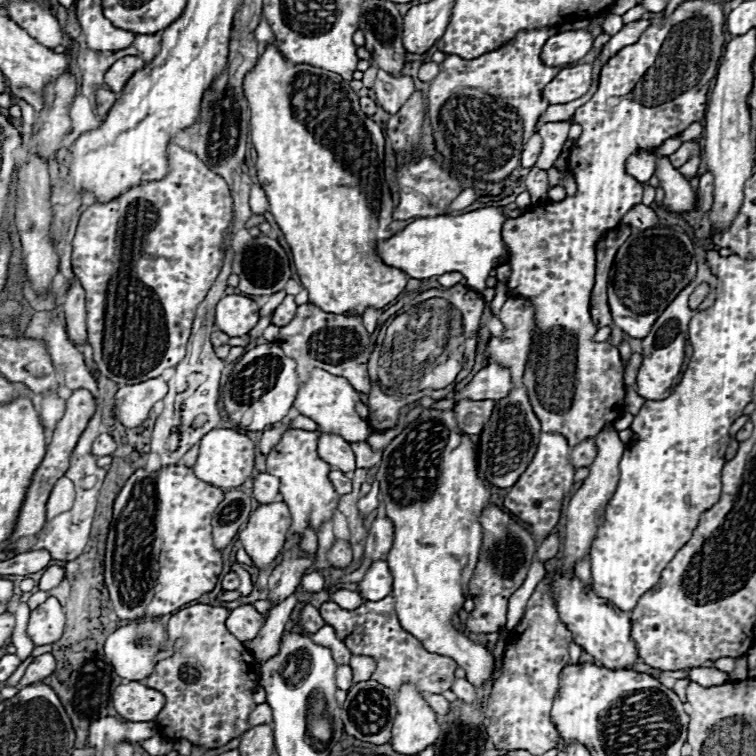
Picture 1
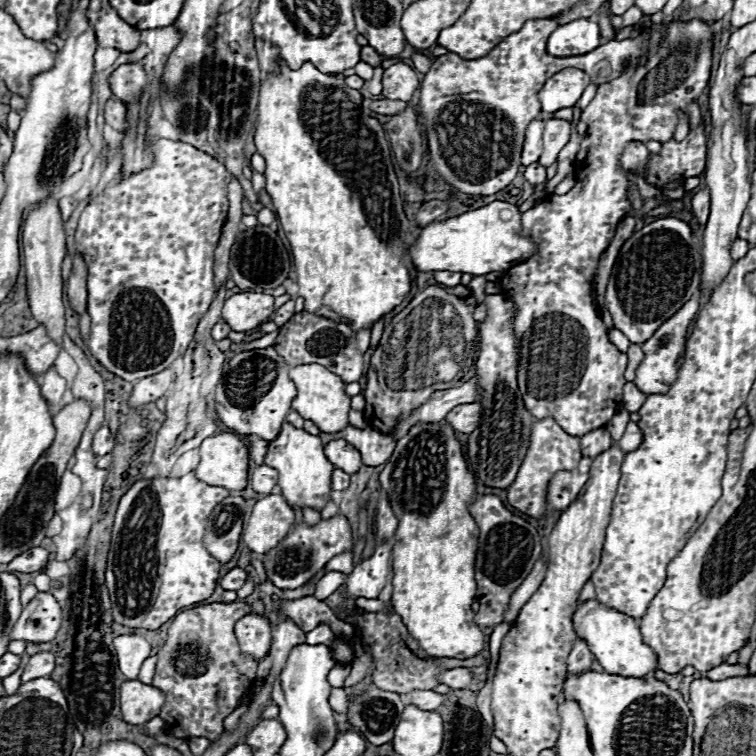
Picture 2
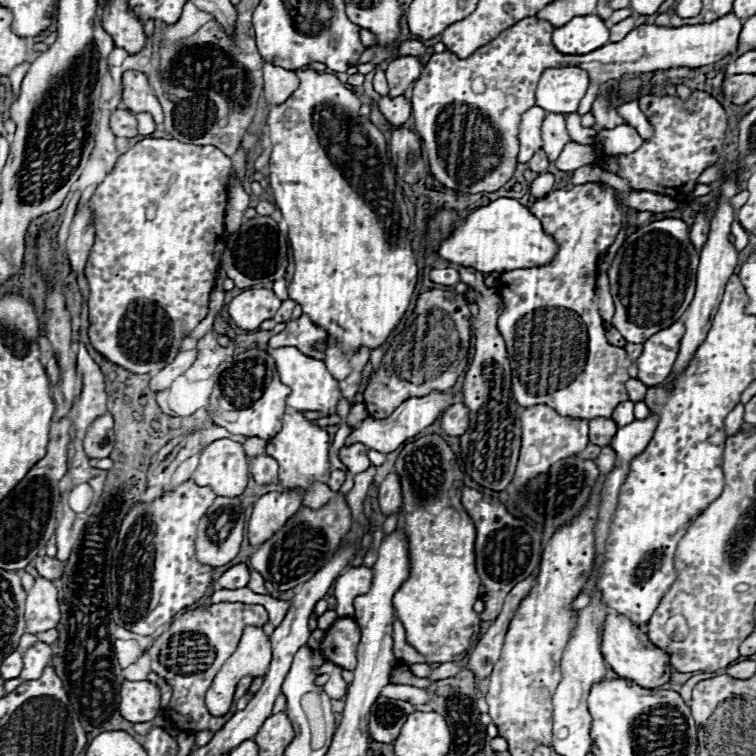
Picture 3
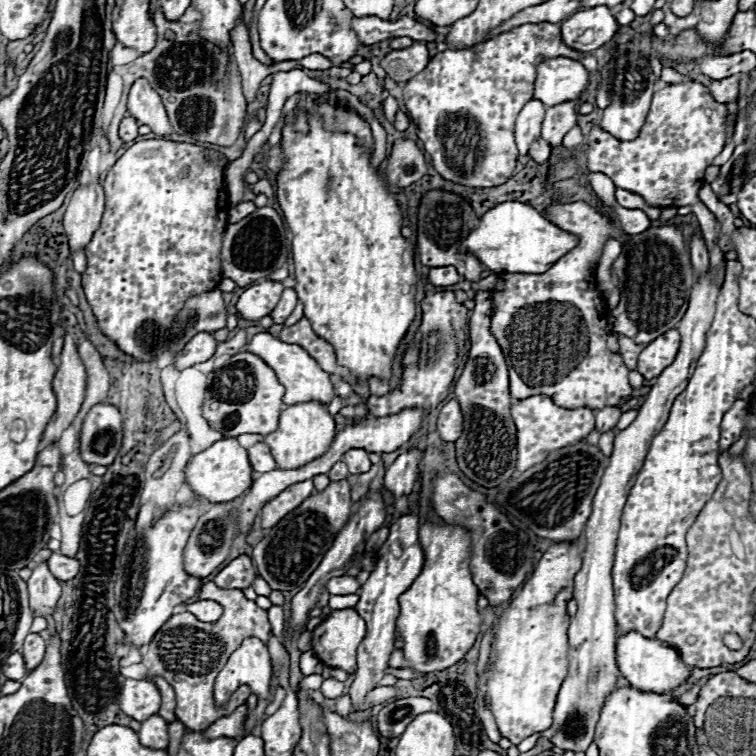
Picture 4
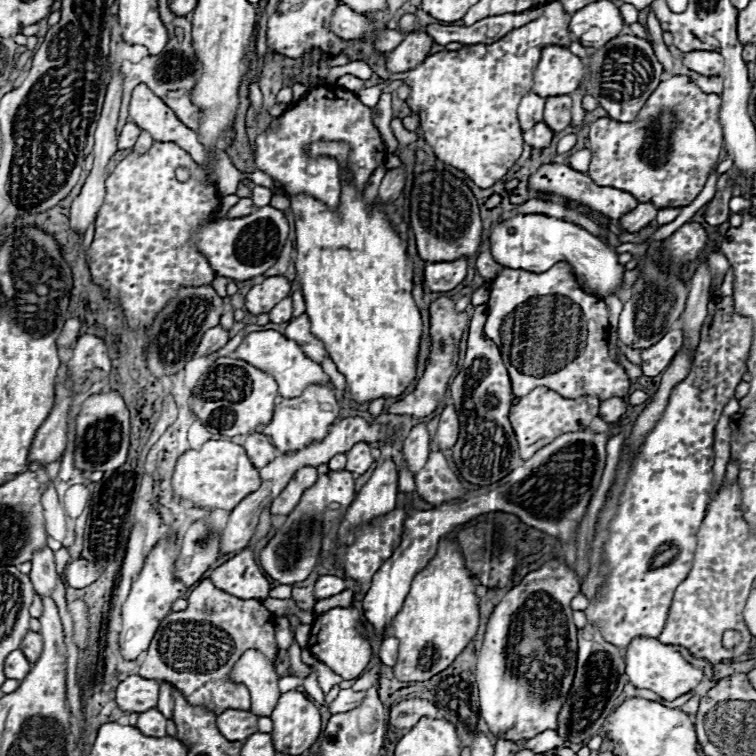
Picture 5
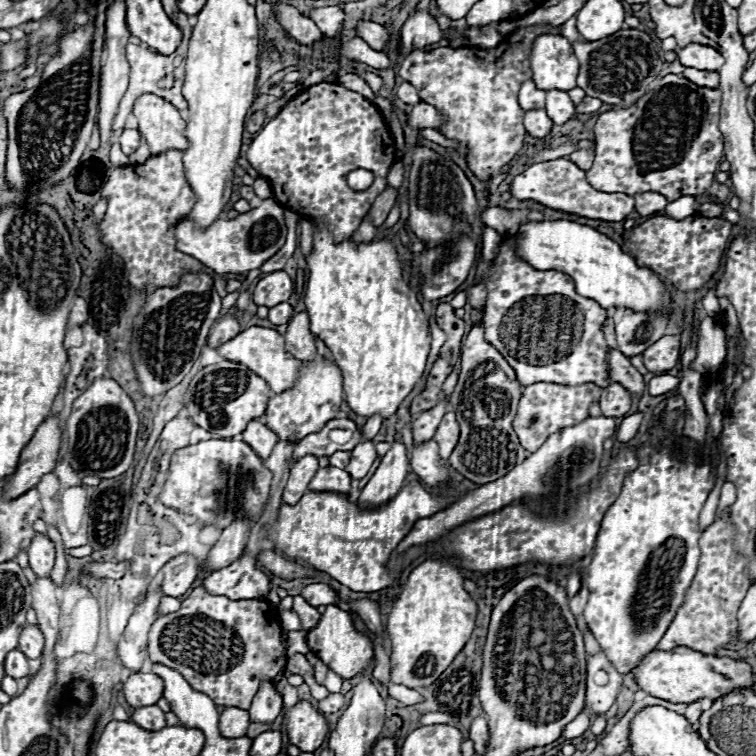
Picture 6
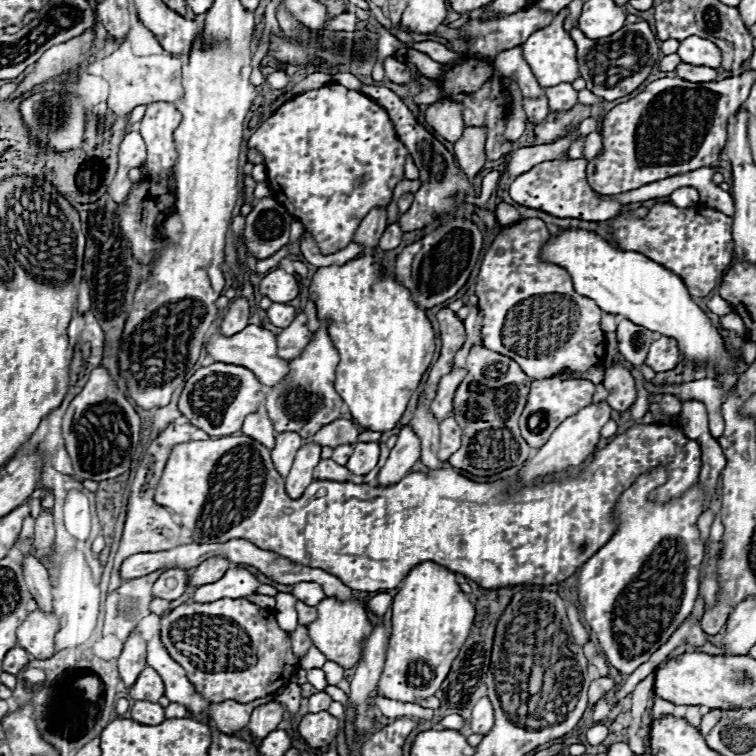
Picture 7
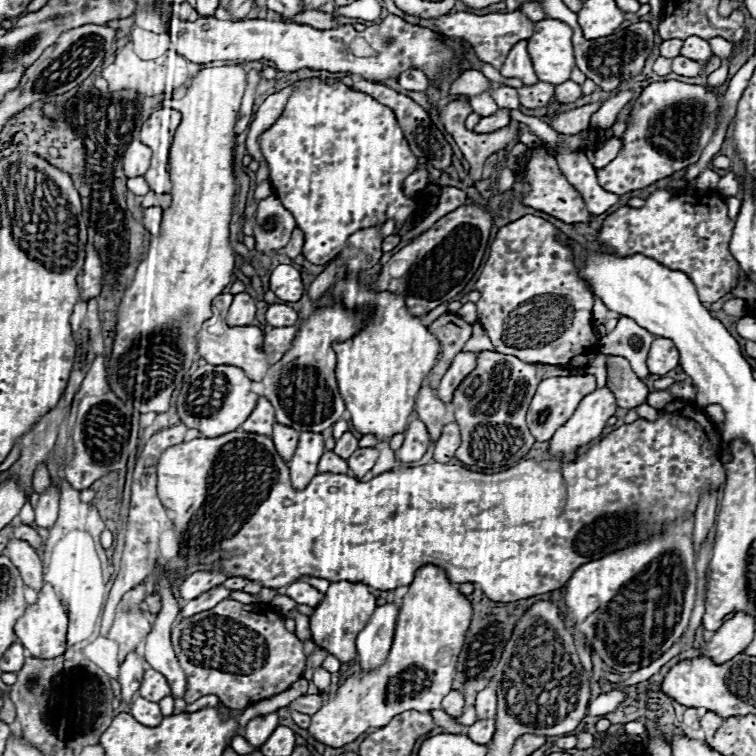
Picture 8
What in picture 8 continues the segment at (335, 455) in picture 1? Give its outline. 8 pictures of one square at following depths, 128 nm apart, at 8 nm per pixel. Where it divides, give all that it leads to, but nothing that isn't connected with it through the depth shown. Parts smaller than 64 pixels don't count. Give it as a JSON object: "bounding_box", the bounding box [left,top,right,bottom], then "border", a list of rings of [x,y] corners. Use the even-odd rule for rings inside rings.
{"bounding_box":[348,448,378,478],"border":[[[358,448],[350,458],[348,458],[348,466],[350,470],[362,478],[378,460],[378,450],[376,448]]]}

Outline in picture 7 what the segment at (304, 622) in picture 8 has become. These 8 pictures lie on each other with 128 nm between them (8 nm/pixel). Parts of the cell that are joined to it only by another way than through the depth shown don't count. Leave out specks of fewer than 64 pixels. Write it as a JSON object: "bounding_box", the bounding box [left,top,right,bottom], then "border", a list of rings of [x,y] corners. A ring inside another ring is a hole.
{"bounding_box":[290,626,312,660],"border":[[[298,626],[298,628],[290,634],[290,638],[292,638],[292,650],[294,650],[294,654],[302,660],[302,658],[306,656],[308,648],[312,646],[312,642],[310,642],[310,638],[308,638],[308,630],[306,630],[304,626]]]}

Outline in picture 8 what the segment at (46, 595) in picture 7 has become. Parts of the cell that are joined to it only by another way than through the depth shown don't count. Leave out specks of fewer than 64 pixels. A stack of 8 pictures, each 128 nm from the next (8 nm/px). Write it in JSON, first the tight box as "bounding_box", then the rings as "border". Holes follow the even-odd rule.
{"bounding_box":[8,538,44,592],"border":[[[12,538],[12,542],[8,542],[8,554],[14,562],[14,566],[20,570],[26,586],[34,588],[36,592],[42,590],[42,584],[44,584],[44,568],[42,568],[42,562],[40,562],[40,556],[34,552],[34,548],[24,542],[24,540],[16,540]]]}

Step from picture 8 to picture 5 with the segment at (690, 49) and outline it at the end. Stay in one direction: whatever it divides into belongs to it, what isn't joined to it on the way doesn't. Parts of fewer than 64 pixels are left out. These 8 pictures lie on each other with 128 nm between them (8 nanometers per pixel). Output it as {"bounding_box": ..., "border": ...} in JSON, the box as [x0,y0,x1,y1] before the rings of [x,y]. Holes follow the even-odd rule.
{"bounding_box":[684,50,723,76],"border":[[[692,50],[684,56],[684,66],[704,76],[718,76],[722,72],[723,57],[710,50]]]}

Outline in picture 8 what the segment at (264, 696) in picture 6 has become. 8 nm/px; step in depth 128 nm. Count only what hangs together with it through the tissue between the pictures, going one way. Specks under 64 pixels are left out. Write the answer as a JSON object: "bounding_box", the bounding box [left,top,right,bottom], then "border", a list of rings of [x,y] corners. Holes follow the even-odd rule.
{"bounding_box":[244,712,278,748],"border":[[[276,712],[264,714],[264,716],[256,716],[256,718],[252,718],[248,722],[244,738],[250,742],[250,746],[258,748],[270,738],[270,734],[272,734],[272,730],[276,730],[276,726],[278,726],[278,714]]]}

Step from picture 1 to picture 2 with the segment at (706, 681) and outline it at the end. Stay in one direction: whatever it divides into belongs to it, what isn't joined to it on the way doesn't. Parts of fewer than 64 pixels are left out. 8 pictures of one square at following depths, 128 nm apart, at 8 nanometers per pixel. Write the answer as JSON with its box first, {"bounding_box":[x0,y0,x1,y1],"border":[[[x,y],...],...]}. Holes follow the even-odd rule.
{"bounding_box":[704,664,748,680],"border":[[[720,664],[720,666],[712,668],[712,670],[708,670],[704,676],[706,676],[708,680],[724,680],[724,678],[746,676],[746,674],[748,674],[748,668],[744,668],[744,666],[738,666],[738,664],[734,664],[734,666],[730,666],[730,664]]]}

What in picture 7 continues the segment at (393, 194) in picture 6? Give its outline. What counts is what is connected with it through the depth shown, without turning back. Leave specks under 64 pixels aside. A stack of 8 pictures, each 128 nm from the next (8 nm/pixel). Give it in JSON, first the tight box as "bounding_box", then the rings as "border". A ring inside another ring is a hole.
{"bounding_box":[354,208,388,254],"border":[[[372,208],[368,212],[368,216],[360,222],[356,234],[354,234],[354,242],[364,244],[364,252],[362,254],[370,254],[374,250],[374,246],[378,244],[382,232],[388,226],[388,216],[386,216],[386,208]]]}

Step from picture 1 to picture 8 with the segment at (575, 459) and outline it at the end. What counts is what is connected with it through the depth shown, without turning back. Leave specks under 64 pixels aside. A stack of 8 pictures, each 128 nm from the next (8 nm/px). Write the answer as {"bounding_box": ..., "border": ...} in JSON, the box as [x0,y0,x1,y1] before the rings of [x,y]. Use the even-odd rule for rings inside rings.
{"bounding_box":[606,354,648,408],"border":[[[612,354],[606,356],[606,370],[608,370],[606,386],[614,394],[616,404],[620,408],[636,408],[646,402],[648,388],[640,378],[636,378],[626,358]]]}

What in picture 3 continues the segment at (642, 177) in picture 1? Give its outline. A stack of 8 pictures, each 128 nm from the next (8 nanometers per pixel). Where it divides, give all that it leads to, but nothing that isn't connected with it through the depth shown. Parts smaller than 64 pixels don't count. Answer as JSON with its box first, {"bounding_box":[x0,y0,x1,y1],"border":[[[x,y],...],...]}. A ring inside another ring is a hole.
{"bounding_box":[596,124,644,156],"border":[[[626,124],[616,126],[616,130],[600,130],[596,134],[596,146],[610,156],[632,154],[642,146],[642,142],[644,140],[638,136],[638,132]]]}

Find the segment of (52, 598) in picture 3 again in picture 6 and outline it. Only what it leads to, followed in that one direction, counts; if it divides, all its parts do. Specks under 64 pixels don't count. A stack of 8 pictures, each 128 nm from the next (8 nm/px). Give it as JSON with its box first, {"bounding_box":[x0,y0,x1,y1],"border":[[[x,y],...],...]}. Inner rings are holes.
{"bounding_box":[28,534,54,578],"border":[[[38,534],[28,548],[28,556],[30,556],[30,568],[34,570],[34,574],[38,578],[48,578],[54,566],[54,544],[46,536]]]}

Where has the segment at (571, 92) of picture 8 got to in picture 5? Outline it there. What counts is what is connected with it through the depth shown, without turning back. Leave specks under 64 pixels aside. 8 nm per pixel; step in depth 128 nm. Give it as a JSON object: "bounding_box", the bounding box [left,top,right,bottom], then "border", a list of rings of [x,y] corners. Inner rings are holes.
{"bounding_box":[544,98,572,132],"border":[[[548,98],[544,108],[544,122],[552,132],[562,132],[570,126],[572,120],[572,98]]]}

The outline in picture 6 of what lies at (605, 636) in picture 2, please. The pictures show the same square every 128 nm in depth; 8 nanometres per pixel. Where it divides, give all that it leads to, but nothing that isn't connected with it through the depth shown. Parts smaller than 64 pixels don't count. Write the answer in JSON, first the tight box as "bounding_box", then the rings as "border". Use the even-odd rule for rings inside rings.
{"bounding_box":[632,646,752,704],"border":[[[676,646],[672,650],[652,650],[646,654],[640,664],[632,670],[636,684],[662,700],[674,702],[674,704],[692,704],[700,698],[710,698],[716,700],[740,686],[752,688],[752,670],[746,662],[732,660],[732,658],[718,658],[718,656],[708,656],[700,654],[692,648]]]}

